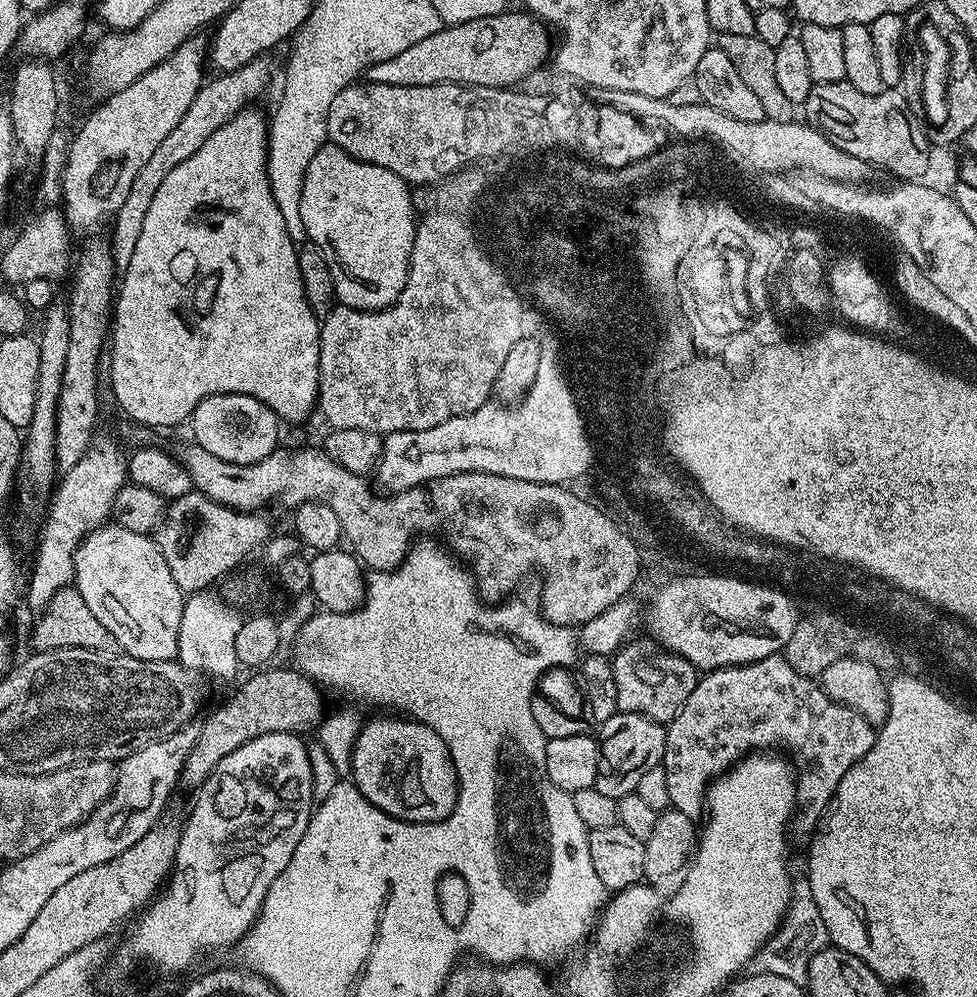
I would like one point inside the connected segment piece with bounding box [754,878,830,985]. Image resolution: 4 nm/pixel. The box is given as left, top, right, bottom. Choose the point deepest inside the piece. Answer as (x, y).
(801, 934)

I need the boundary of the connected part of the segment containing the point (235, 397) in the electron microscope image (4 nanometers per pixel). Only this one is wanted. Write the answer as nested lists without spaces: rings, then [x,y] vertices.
[[[222,394],[198,402],[190,417],[191,424],[191,439],[195,443],[210,450],[214,458],[222,458],[235,464],[258,462],[262,455],[260,444],[277,443],[275,440],[278,417],[262,402],[242,394]]]

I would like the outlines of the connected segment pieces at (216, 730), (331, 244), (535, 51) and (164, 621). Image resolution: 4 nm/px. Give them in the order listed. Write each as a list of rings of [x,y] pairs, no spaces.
[[[268,666],[263,670],[253,671],[251,675],[249,675],[252,677],[250,677],[225,704],[218,705],[205,720],[202,720],[198,740],[194,742],[194,748],[190,750],[190,754],[186,758],[180,771],[178,784],[181,789],[183,787],[189,788],[189,790],[199,788],[200,785],[204,783],[205,778],[212,773],[214,766],[216,766],[226,754],[232,754],[238,746],[242,746],[262,734],[270,734],[271,732],[295,732],[297,734],[304,734],[307,728],[311,728],[311,730],[315,729],[317,725],[324,720],[326,716],[326,709],[324,710],[325,693],[321,691],[317,685],[313,684],[307,676],[297,672],[295,667],[276,667],[277,666]]]
[[[325,142],[310,158],[306,178],[302,182],[302,226],[306,226],[308,240],[322,250],[326,266],[334,278],[337,301],[346,308],[359,308],[361,312],[376,312],[388,308],[402,294],[408,277],[412,247],[416,237],[417,213],[412,213],[409,185],[398,174],[382,166],[355,160],[346,150]]]
[[[505,10],[499,12],[496,16],[490,18],[474,18],[470,22],[462,22],[461,24],[450,24],[442,26],[438,30],[438,34],[430,34],[430,38],[422,38],[422,42],[414,42],[414,46],[410,46],[407,50],[402,50],[402,54],[394,54],[394,58],[386,58],[386,62],[378,62],[371,64],[366,73],[367,79],[374,84],[385,84],[386,86],[434,86],[435,84],[469,84],[470,86],[486,86],[487,88],[511,88],[519,85],[519,80],[527,78],[531,72],[536,72],[544,64],[544,59],[549,59],[550,44],[548,48],[549,29],[545,27],[541,21],[527,11],[512,12],[513,10]]]
[[[105,522],[85,536],[74,554],[76,578],[74,586],[82,594],[86,606],[127,655],[150,662],[176,660],[178,657],[178,626],[182,626],[182,610],[186,594],[170,575],[170,566],[162,558],[162,550],[151,535],[126,530],[121,524]]]

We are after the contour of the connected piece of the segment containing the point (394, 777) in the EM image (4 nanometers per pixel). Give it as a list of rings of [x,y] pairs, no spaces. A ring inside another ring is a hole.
[[[384,714],[377,720],[361,723],[357,741],[354,742],[351,782],[356,783],[355,791],[365,796],[378,810],[390,814],[395,820],[411,820],[414,824],[433,824],[447,820],[456,805],[456,767],[446,750],[446,742],[430,726],[411,718],[397,718]]]

